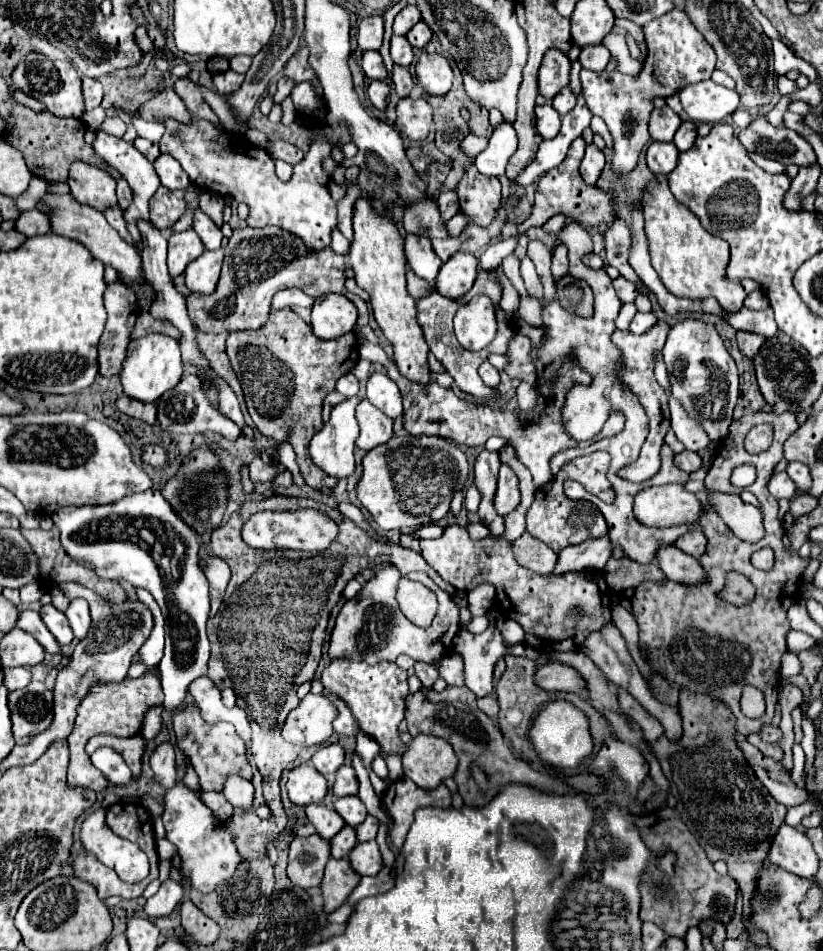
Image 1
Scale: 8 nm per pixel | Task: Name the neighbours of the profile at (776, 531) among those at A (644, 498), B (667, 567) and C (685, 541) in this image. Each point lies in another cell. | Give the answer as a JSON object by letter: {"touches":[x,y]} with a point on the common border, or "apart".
{"A":{"touches":[700,517]},"B":{"touches":[693,582]},"C":{"touches":[705,539]}}

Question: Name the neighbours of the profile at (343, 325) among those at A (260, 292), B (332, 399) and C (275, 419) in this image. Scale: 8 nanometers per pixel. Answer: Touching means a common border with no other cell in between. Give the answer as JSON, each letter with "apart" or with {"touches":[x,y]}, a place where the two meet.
{"A":{"touches":[345,297]},"B":"apart","C":{"touches":[319,337]}}

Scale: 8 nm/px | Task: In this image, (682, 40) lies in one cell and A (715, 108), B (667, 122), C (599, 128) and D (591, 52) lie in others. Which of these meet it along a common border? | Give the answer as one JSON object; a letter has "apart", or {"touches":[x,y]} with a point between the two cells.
{"A":{"touches":[693,83]},"B":{"touches":[648,123]},"C":{"touches":[606,128]},"D":{"touches":[593,70]}}

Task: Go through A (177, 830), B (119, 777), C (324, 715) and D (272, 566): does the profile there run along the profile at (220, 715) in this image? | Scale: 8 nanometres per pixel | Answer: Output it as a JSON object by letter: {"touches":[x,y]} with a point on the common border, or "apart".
{"A":"apart","B":"apart","C":"apart","D":{"touches":[247,719]}}

